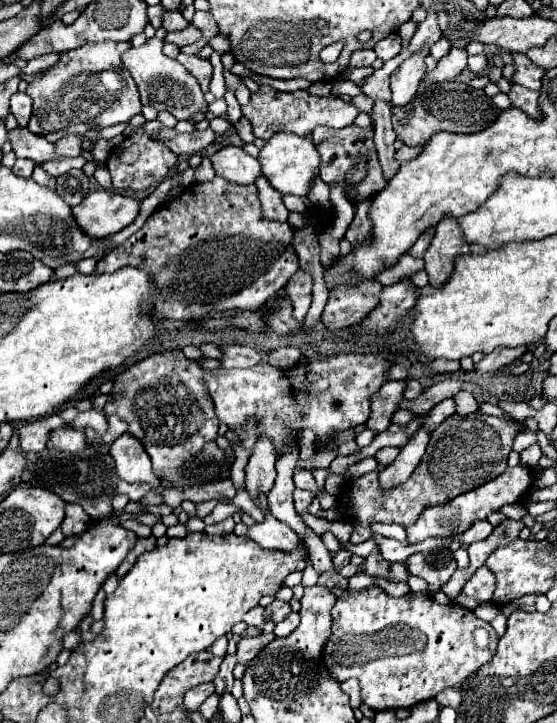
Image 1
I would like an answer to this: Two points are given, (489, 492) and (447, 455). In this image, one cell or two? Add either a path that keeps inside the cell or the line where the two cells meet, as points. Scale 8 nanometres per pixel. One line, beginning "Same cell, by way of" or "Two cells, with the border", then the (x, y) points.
Two cells, with the border (426, 509), (429, 506), (442, 506), (446, 501), (462, 493), (467, 493), (488, 481), (493, 481), (498, 475), (504, 473), (507, 466)

